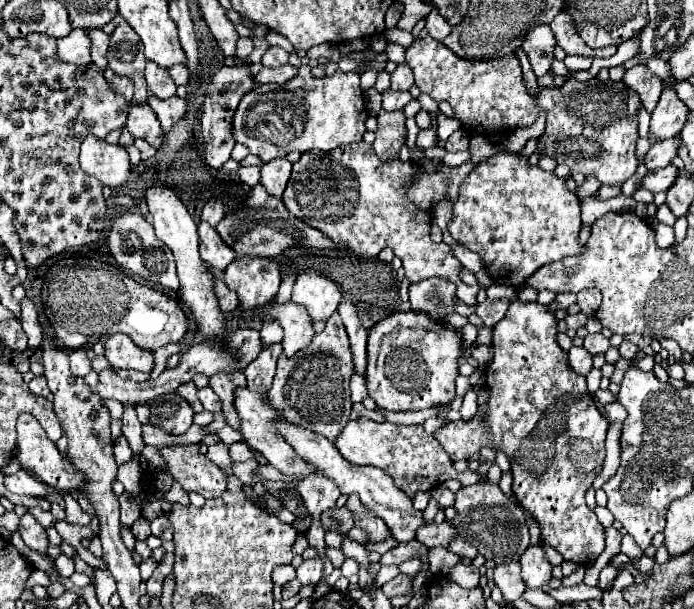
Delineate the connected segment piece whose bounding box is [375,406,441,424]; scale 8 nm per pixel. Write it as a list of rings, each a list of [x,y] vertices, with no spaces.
[[[431,406],[427,410],[419,410],[419,412],[391,412],[391,410],[385,410],[385,408],[375,408],[377,414],[381,414],[385,420],[389,422],[395,422],[395,424],[423,424],[427,418],[431,416],[437,416],[439,414],[439,408],[441,406]]]

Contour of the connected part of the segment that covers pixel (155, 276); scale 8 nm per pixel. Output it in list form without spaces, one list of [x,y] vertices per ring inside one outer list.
[[[123,214],[123,216],[119,216],[111,226],[107,242],[109,242],[109,250],[111,250],[113,258],[117,260],[117,264],[121,268],[127,268],[127,270],[131,270],[131,274],[141,276],[141,278],[145,278],[153,284],[159,284],[161,288],[179,290],[179,278],[175,274],[173,252],[169,252],[169,248],[159,242],[159,238],[155,234],[155,228],[141,214]]]

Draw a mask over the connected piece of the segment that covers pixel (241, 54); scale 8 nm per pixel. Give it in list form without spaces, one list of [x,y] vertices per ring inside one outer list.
[[[240,37],[236,47],[236,55],[241,59],[246,59],[254,49],[252,39]]]

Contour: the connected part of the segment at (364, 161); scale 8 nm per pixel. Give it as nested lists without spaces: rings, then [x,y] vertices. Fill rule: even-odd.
[[[541,112],[531,127],[513,131],[503,140],[501,146],[493,146],[485,136],[473,136],[469,148],[471,164],[467,162],[457,168],[441,164],[433,172],[427,172],[413,162],[401,162],[399,158],[383,162],[373,148],[367,148],[363,144],[345,144],[333,148],[331,152],[309,150],[303,152],[301,158],[293,164],[289,184],[283,192],[283,202],[293,216],[317,228],[321,234],[331,238],[333,244],[345,244],[353,254],[363,258],[375,258],[383,248],[391,248],[395,256],[403,260],[405,276],[409,278],[409,282],[431,276],[447,278],[457,286],[459,298],[465,304],[475,306],[479,288],[471,288],[461,282],[459,272],[463,270],[463,264],[455,258],[451,246],[445,242],[435,244],[431,240],[429,210],[433,210],[433,206],[437,206],[443,198],[455,204],[459,198],[459,190],[475,164],[487,160],[499,150],[511,150],[517,154],[529,139],[543,134],[545,126],[546,114]],[[421,206],[425,206],[425,210]]]

